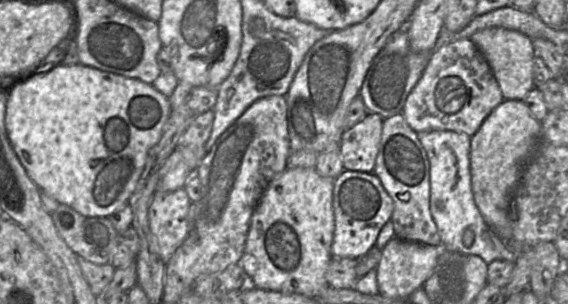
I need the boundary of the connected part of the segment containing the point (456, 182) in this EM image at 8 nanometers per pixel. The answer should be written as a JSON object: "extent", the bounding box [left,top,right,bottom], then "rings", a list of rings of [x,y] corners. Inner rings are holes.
{"extent":[417,131,518,264],"rings":[[[425,131],[417,133],[424,148],[430,175],[430,213],[444,249],[463,255],[475,255],[486,264],[507,260],[515,264],[518,254],[511,252],[489,228],[473,198],[470,176],[470,139],[465,133]]]}

